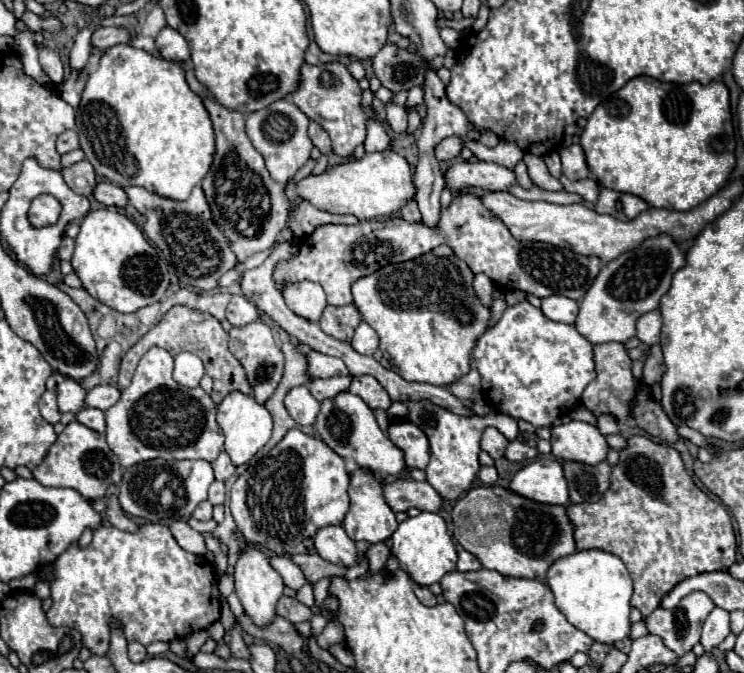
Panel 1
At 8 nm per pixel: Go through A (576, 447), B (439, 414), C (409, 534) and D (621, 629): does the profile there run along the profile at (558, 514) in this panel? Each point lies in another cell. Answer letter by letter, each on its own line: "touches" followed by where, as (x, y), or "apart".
A: apart
B: touches (465, 492)
C: touches (454, 541)
D: touches (554, 561)

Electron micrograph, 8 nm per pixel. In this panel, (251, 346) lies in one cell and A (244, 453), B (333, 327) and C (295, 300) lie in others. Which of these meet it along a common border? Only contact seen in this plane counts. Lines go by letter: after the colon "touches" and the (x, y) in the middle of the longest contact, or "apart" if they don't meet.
A: touches (257, 400)
B: apart
C: apart

